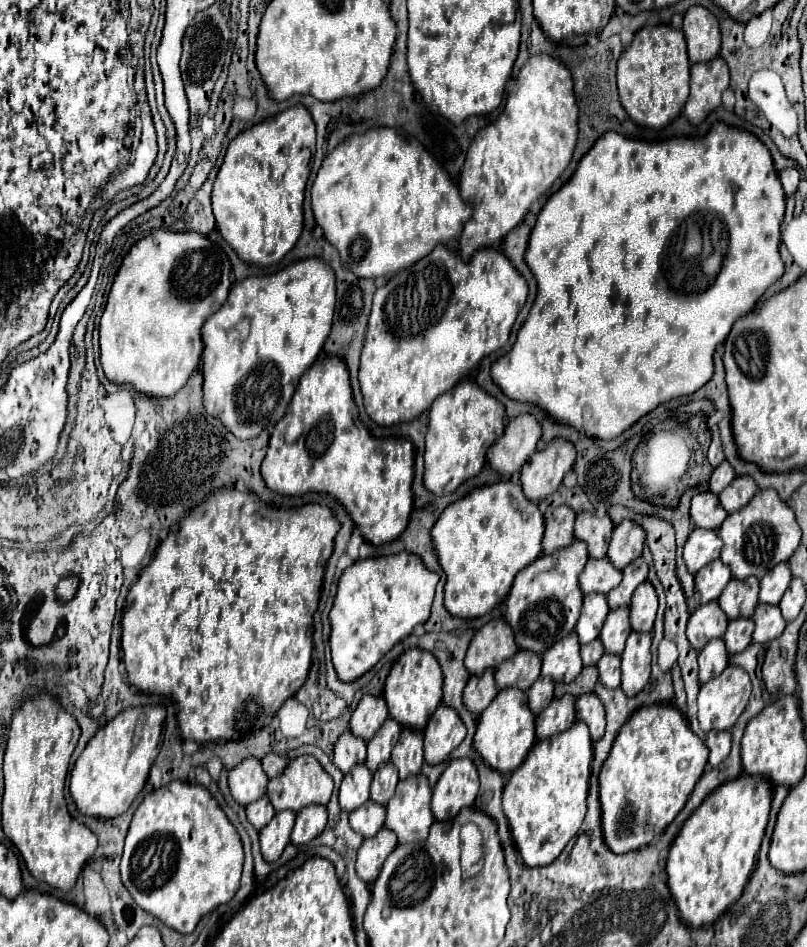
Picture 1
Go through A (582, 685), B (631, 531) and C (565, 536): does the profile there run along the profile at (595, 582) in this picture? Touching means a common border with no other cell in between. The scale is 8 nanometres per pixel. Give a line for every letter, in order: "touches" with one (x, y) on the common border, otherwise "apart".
A: apart
B: touches (613, 563)
C: apart

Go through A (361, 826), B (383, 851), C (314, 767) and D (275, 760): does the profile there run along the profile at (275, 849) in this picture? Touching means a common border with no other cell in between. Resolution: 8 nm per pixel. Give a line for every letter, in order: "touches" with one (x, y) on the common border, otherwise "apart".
A: apart
B: apart
C: touches (286, 809)
D: apart

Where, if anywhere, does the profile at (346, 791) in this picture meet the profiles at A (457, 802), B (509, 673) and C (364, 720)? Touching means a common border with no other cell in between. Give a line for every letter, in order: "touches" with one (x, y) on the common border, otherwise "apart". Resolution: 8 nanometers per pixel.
A: apart
B: apart
C: apart

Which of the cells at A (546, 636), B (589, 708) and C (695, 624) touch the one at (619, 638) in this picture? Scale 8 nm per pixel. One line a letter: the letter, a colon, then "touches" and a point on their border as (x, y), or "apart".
A: apart
B: apart
C: apart

